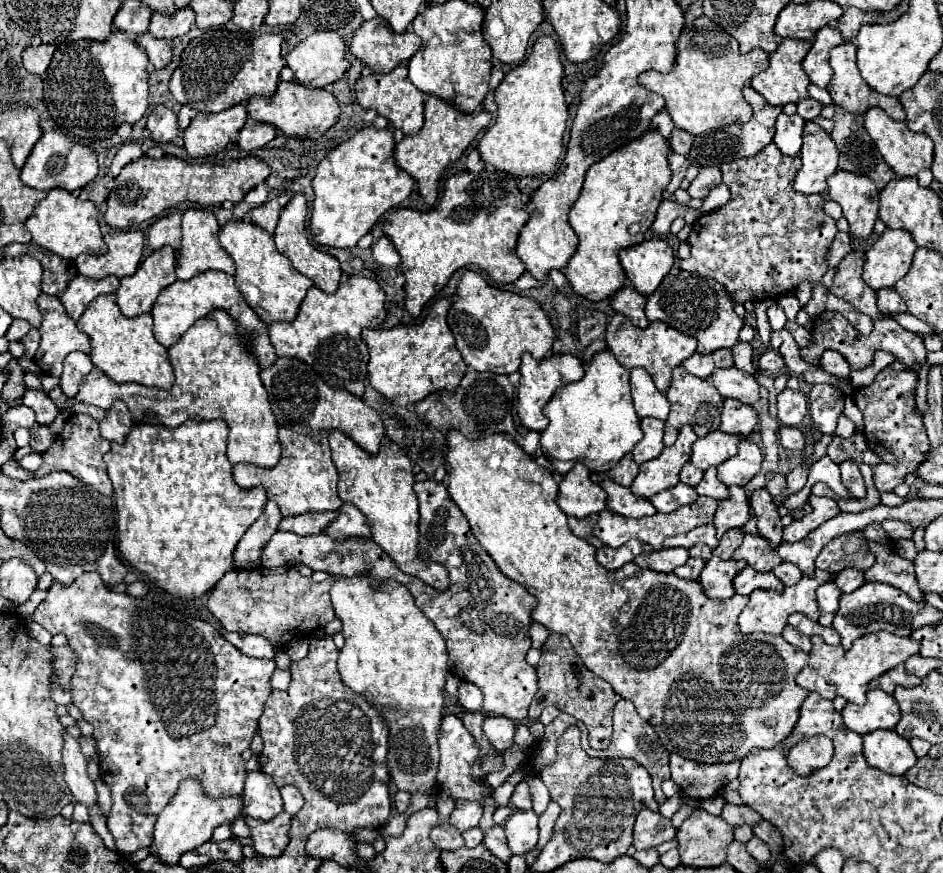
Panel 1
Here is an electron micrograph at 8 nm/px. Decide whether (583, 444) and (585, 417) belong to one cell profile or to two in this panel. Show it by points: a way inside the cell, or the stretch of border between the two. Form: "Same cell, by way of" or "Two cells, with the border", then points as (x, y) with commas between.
Same cell, by way of (588, 431)

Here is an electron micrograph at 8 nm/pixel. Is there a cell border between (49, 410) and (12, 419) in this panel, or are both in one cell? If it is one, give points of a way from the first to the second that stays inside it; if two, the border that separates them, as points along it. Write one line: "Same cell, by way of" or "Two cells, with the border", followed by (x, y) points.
Two cells, with the border (22, 403), (25, 406), (31, 408), (31, 410), (35, 411), (38, 425)

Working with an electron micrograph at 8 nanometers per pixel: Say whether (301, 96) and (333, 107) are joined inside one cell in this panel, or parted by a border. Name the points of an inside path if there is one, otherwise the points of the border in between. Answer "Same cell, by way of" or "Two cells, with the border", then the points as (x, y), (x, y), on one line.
Same cell, by way of (314, 109)

